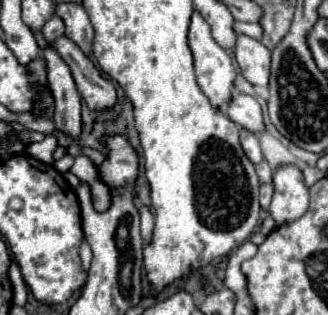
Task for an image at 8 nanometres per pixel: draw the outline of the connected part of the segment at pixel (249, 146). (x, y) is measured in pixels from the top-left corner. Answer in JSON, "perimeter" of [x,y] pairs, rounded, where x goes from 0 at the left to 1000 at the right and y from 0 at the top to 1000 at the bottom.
{"perimeter":[[[735,410],[735,467],[747,479],[747,492],[765,505],[765,517],[796,517],[802,492],[796,492],[796,467],[790,467],[790,441],[771,422],[753,422],[747,410]]]}

